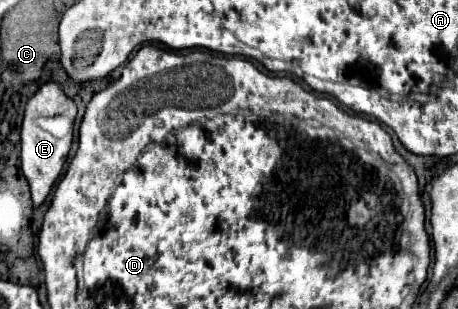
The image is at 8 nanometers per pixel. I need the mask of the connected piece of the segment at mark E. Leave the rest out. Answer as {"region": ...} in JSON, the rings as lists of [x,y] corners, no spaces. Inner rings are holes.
{"region":[[[54,80],[40,86],[38,92],[26,102],[24,122],[22,122],[20,158],[22,158],[22,172],[30,182],[34,206],[40,206],[46,200],[54,182],[58,180],[58,176],[64,170],[64,164],[66,164],[66,158],[68,158],[68,152],[70,152],[72,140],[74,140],[74,128],[72,126],[74,126],[74,120],[76,120],[76,112],[78,112],[76,102]],[[68,120],[70,120],[70,128],[66,132],[56,130],[60,126],[60,122],[68,122]]]}

